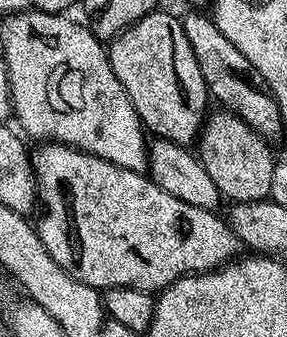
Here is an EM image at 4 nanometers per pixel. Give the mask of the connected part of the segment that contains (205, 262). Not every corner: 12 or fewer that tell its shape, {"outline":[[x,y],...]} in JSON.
{"outline":[[56,143],[39,239],[95,290],[153,295],[242,252],[224,216]]}

